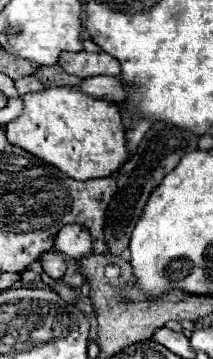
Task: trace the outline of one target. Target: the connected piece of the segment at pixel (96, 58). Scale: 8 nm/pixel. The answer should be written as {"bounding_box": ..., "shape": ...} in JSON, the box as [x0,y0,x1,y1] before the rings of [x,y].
{"bounding_box":[58,51,120,79],"shape":[[[64,51],[58,59],[58,65],[66,73],[76,75],[80,79],[94,77],[94,75],[118,75],[120,73],[120,63],[104,51],[100,51],[100,53],[86,53],[86,51],[68,53],[68,51]]]}

